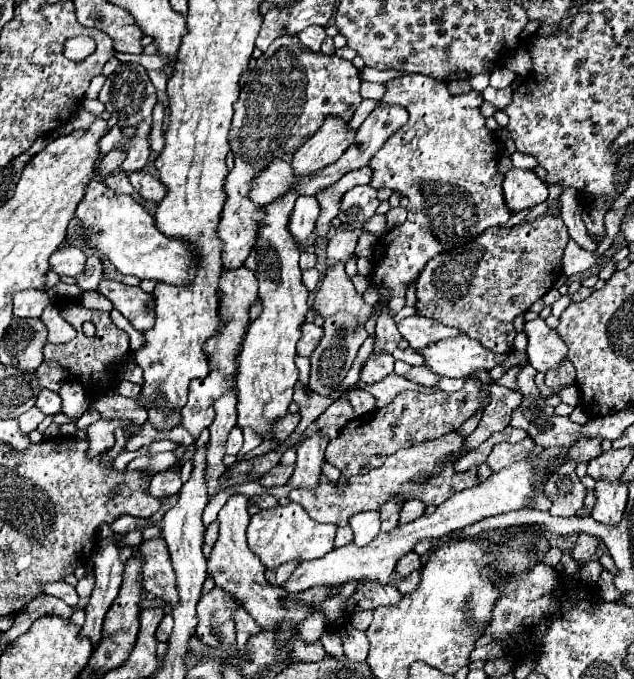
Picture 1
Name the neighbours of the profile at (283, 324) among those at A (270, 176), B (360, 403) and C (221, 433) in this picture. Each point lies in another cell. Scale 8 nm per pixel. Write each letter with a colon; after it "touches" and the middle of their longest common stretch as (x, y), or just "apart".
A: touches (279, 197)
B: apart
C: touches (236, 405)

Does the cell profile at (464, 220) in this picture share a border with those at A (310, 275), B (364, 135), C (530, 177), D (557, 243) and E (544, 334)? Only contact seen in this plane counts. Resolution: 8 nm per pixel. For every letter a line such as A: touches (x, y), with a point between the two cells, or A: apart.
A: apart
B: touches (396, 130)
C: touches (505, 198)
D: touches (455, 249)
E: apart

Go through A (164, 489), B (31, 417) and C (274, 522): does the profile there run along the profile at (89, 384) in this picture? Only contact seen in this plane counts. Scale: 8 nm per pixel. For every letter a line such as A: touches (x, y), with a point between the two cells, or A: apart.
A: apart
B: apart
C: apart

